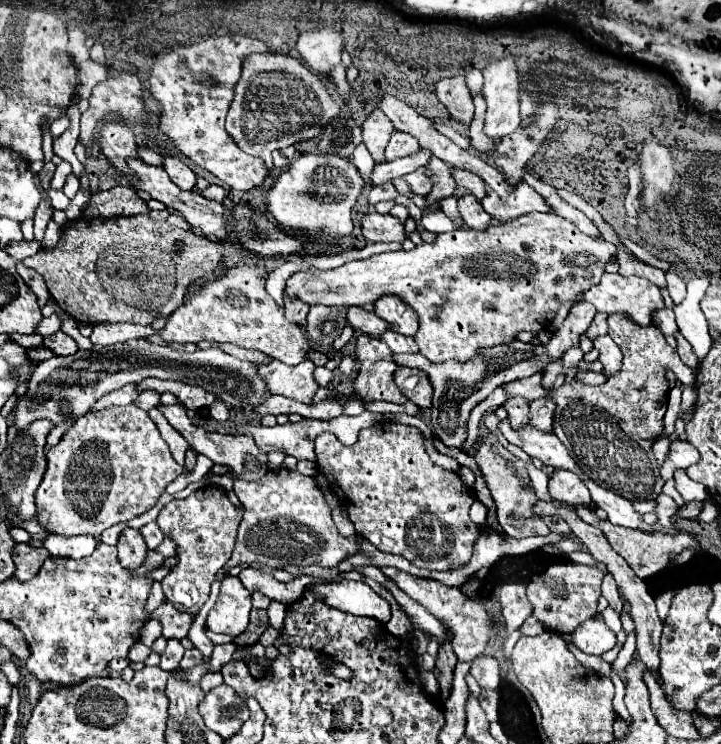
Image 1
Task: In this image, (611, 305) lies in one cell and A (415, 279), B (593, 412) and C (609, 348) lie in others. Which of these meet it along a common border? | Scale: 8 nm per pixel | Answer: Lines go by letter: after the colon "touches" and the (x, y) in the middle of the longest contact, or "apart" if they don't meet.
A: touches (594, 284)
B: touches (631, 319)
C: apart

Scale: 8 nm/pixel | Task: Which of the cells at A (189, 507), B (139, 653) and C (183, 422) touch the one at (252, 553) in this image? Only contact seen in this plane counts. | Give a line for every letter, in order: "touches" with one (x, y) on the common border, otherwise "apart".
A: touches (236, 536)
B: apart
C: touches (254, 481)

